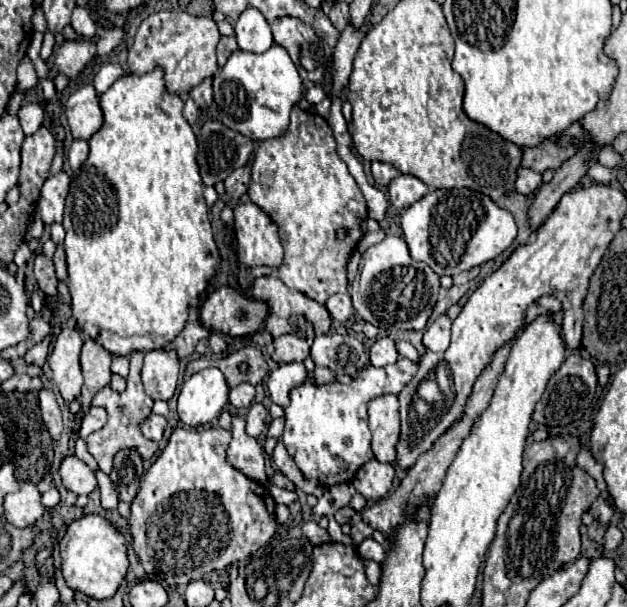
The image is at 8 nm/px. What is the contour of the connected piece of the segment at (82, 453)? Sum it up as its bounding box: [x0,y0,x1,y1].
[76,439,98,473]

